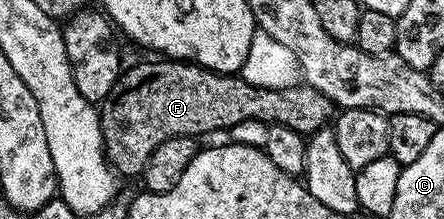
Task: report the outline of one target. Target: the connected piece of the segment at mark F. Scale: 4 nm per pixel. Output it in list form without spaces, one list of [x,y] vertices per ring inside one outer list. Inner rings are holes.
[[[151,58],[124,71],[111,88],[111,95],[102,101],[99,121],[103,131],[103,145],[107,160],[120,177],[138,177],[149,162],[153,150],[174,136],[203,138],[206,132],[219,132],[222,128],[235,128],[246,120],[264,120],[264,125],[280,124],[297,135],[310,138],[315,132],[328,127],[337,115],[337,106],[321,90],[305,82],[284,88],[253,86],[239,74],[214,72],[194,62],[170,58]]]

